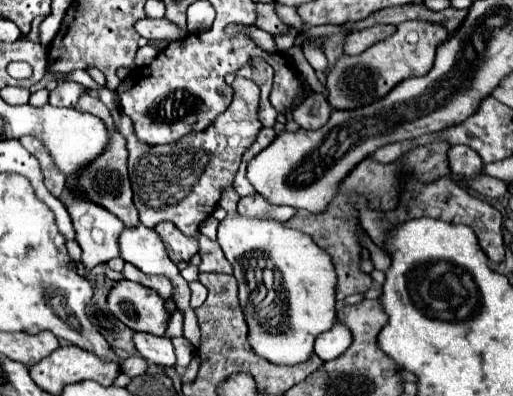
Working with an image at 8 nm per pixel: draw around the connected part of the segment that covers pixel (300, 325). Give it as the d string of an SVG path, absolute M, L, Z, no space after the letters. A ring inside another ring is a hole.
M228 215L218 225L218 243L224 249L224 255L234 267L234 277L240 287L240 305L250 325L250 345L264 359L280 365L304 363L314 353L314 341L320 333L328 331L336 319L336 271L332 259L322 251L308 235L284 227L280 221L264 217L242 217ZM264 255L276 265L282 275L282 285L287 292L288 304L282 327L273 331L258 321L254 297L258 295L256 271L262 269Z

